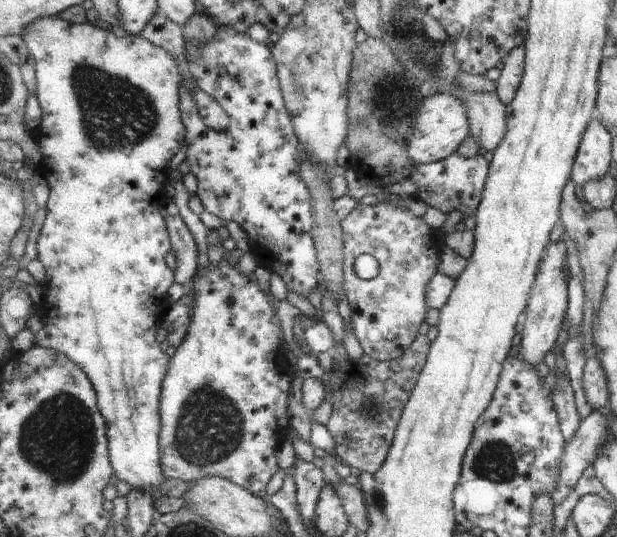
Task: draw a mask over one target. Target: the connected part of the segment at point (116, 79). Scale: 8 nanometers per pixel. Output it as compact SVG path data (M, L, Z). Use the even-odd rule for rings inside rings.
M43 18L39 22L33 22L25 30L25 42L33 58L36 60L37 96L38 104L42 110L42 121L36 130L36 141L43 152L43 164L41 174L45 176L49 197L46 204L47 214L44 225L36 241L36 250L39 260L46 268L46 278L43 282L47 286L43 302L35 307L35 312L41 317L43 328L35 335L34 344L55 350L59 354L65 354L71 362L81 366L88 374L96 393L98 406L105 422L108 423L106 434L108 435L108 446L110 461L112 462L115 478L126 482L131 489L141 490L153 496L156 500L164 498L161 486L165 484L165 474L161 466L161 396L163 393L163 382L169 370L170 356L163 350L163 346L157 340L160 322L167 315L169 300L169 288L175 284L175 272L169 268L169 261L165 256L174 248L173 239L169 238L167 220L163 216L163 206L167 206L168 198L165 196L166 187L163 181L171 171L169 162L179 152L181 144L185 142L187 132L186 126L181 120L181 108L179 108L179 88L183 84L177 64L173 56L165 48L149 42L142 35L129 35L122 33L116 36L111 31L97 28L88 23L66 22L63 18Z

